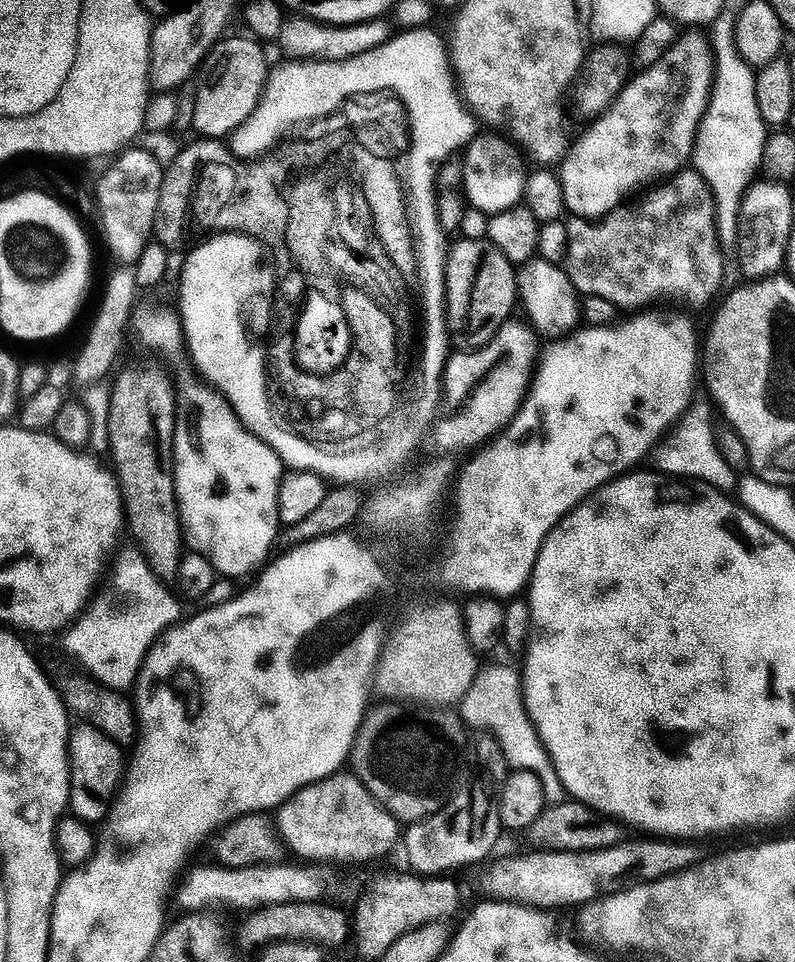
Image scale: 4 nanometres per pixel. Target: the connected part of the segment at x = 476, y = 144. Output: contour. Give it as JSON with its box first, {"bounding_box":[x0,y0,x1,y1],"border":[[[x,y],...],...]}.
{"bounding_box":[462,135,526,214],"border":[[[477,135],[463,153],[464,183],[462,192],[471,207],[495,214],[515,208],[523,201],[526,171],[524,172],[525,157],[522,155],[521,149],[503,135],[490,135],[494,136]]]}

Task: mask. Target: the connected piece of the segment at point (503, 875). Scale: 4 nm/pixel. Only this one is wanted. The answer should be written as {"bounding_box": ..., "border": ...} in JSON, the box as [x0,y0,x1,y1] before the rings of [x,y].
{"bounding_box":[478,840,638,910],"border":[[[636,840],[621,842],[618,845],[610,848],[600,848],[598,850],[584,850],[582,852],[556,852],[553,850],[532,850],[530,852],[532,853],[504,858],[492,866],[490,866],[491,864],[485,865],[482,868],[485,869],[481,872],[478,878],[478,886],[485,893],[484,896],[497,901],[513,902],[518,906],[531,907],[536,910],[549,910],[548,908],[558,908],[562,905],[576,906],[580,904],[576,907],[584,906],[595,901],[601,895],[600,890],[603,887],[609,887],[608,889],[611,889],[612,887],[615,887],[616,885],[614,884],[620,881],[622,878],[625,877],[627,879],[631,875],[632,870],[638,865],[638,862],[636,862]]]}

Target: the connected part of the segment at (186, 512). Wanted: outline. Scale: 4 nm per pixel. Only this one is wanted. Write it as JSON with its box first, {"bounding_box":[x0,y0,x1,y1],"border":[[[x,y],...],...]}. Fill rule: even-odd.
{"bounding_box":[170,380,286,577],"border":[[[188,380],[184,389],[180,388],[175,393],[176,430],[170,447],[176,451],[174,477],[183,539],[191,551],[201,552],[221,577],[248,576],[269,559],[268,551],[272,544],[274,548],[282,531],[278,494],[286,467],[278,453],[240,421],[231,404],[215,388],[199,383]],[[228,484],[240,484],[240,492],[236,492],[236,488],[228,488]]]}

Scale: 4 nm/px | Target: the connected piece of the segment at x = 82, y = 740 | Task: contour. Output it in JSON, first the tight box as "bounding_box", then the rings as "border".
{"bounding_box":[68,726,126,826],"border":[[[86,726],[81,732],[73,731],[68,737],[68,762],[71,768],[71,803],[70,808],[75,819],[83,821],[89,826],[96,826],[105,819],[109,805],[104,800],[111,801],[118,785],[122,780],[122,773],[126,768],[125,757],[120,757],[121,745],[96,727]]]}

